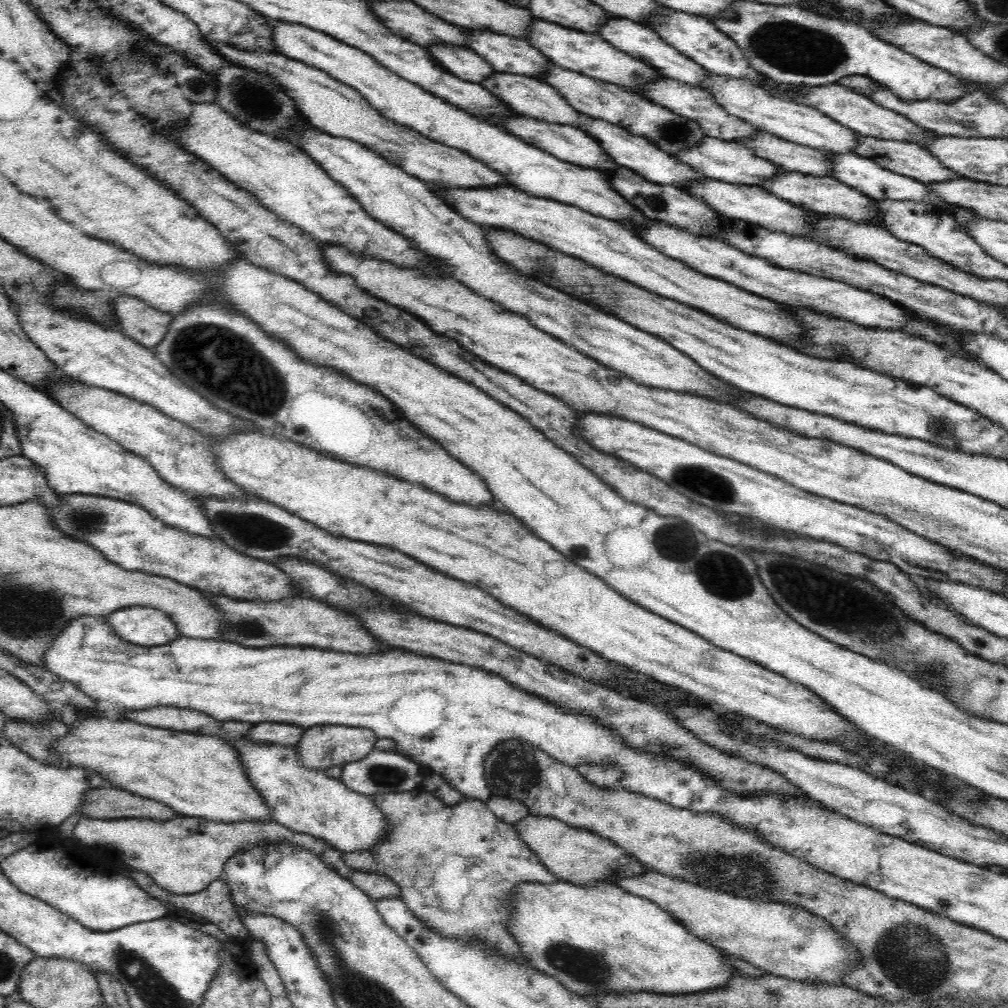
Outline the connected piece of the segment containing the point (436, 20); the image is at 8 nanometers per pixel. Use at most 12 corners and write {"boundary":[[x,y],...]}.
{"boundary":[[368,1],[396,36],[413,44],[472,49],[468,29],[414,2]]}

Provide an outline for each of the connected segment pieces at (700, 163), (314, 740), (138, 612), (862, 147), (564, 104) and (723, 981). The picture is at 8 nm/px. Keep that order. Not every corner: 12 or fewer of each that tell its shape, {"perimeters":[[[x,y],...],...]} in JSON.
{"perimeters":[[[707,136],[674,156],[708,180],[762,186],[785,170]],[[366,728],[303,729],[298,765],[328,770],[360,761],[377,738]],[[132,606],[107,615],[122,642],[150,648],[179,637],[154,608]],[[861,136],[856,154],[924,184],[962,180],[922,145]],[[496,73],[482,82],[514,113],[583,128],[586,117],[538,79]],[[614,884],[516,886],[534,969],[588,1000],[720,991],[734,957]]]}

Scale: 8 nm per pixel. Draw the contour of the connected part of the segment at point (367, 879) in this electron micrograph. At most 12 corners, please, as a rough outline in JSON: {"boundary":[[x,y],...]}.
{"boundary":[[382,871],[352,872],[351,883],[372,902],[401,898],[402,891]]}

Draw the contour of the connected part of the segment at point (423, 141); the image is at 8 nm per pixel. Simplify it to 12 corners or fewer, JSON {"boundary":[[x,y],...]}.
{"boundary":[[210,43],[268,72],[302,116],[426,184],[513,188],[468,153],[378,114],[360,93],[280,54]]}

